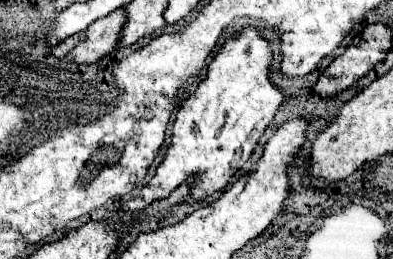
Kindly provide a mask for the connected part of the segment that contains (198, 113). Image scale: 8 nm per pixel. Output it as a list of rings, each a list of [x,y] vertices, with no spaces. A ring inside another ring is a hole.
[[[242,28],[226,38],[224,46],[208,66],[208,76],[178,110],[172,144],[158,164],[154,178],[134,200],[124,204],[124,210],[142,212],[154,200],[170,196],[170,192],[190,174],[198,174],[198,182],[190,196],[192,200],[212,196],[230,182],[250,158],[254,146],[286,98],[286,94],[270,80],[272,58],[270,42],[258,28]]]

